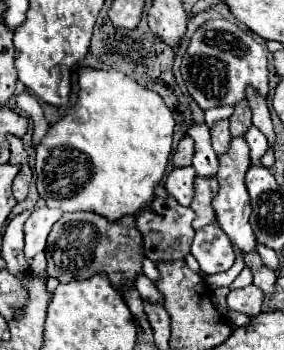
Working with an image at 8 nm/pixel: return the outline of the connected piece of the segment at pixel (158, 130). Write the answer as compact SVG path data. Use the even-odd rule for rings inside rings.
M79 68L77 74L79 94L75 106L59 122L49 126L45 138L35 148L35 186L49 208L59 208L61 212L95 212L115 222L121 216L137 214L151 202L153 190L165 174L175 120L157 92L139 86L133 78L117 70Z

